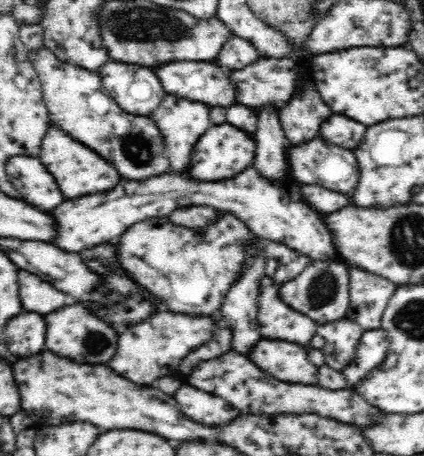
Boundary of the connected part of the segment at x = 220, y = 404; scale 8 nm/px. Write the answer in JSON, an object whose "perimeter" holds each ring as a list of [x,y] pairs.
{"perimeter":[[[184,382],[175,397],[186,417],[210,428],[227,426],[242,415],[238,408],[232,407],[221,397],[198,390]]]}

